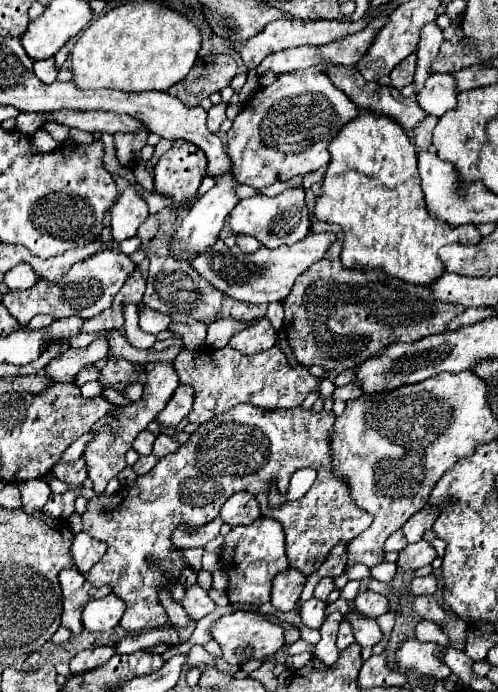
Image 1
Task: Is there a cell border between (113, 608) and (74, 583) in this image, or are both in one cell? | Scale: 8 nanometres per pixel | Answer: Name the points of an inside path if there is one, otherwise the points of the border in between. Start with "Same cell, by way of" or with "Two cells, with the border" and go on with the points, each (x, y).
Two cells, with the border (85, 628), (83, 626), (81, 618), (81, 612), (84, 610), (84, 607), (90, 601), (101, 599), (102, 597), (109, 595), (111, 592)

